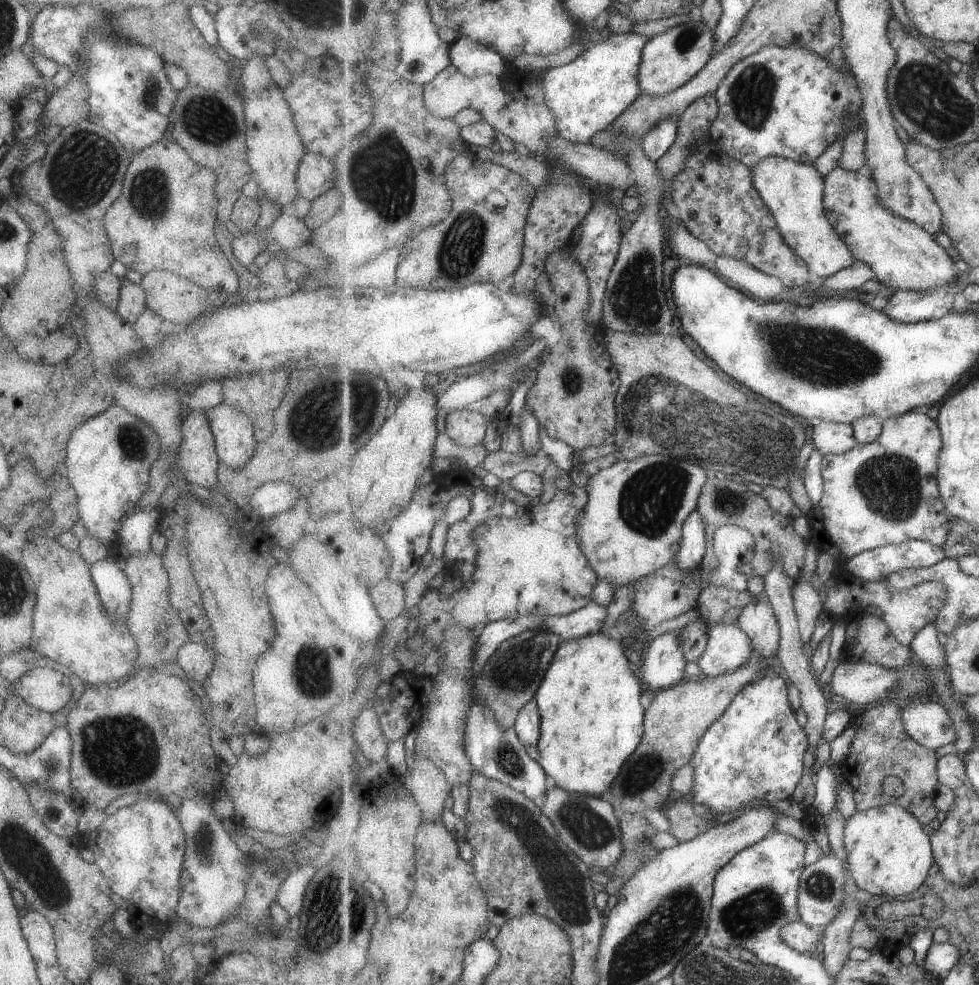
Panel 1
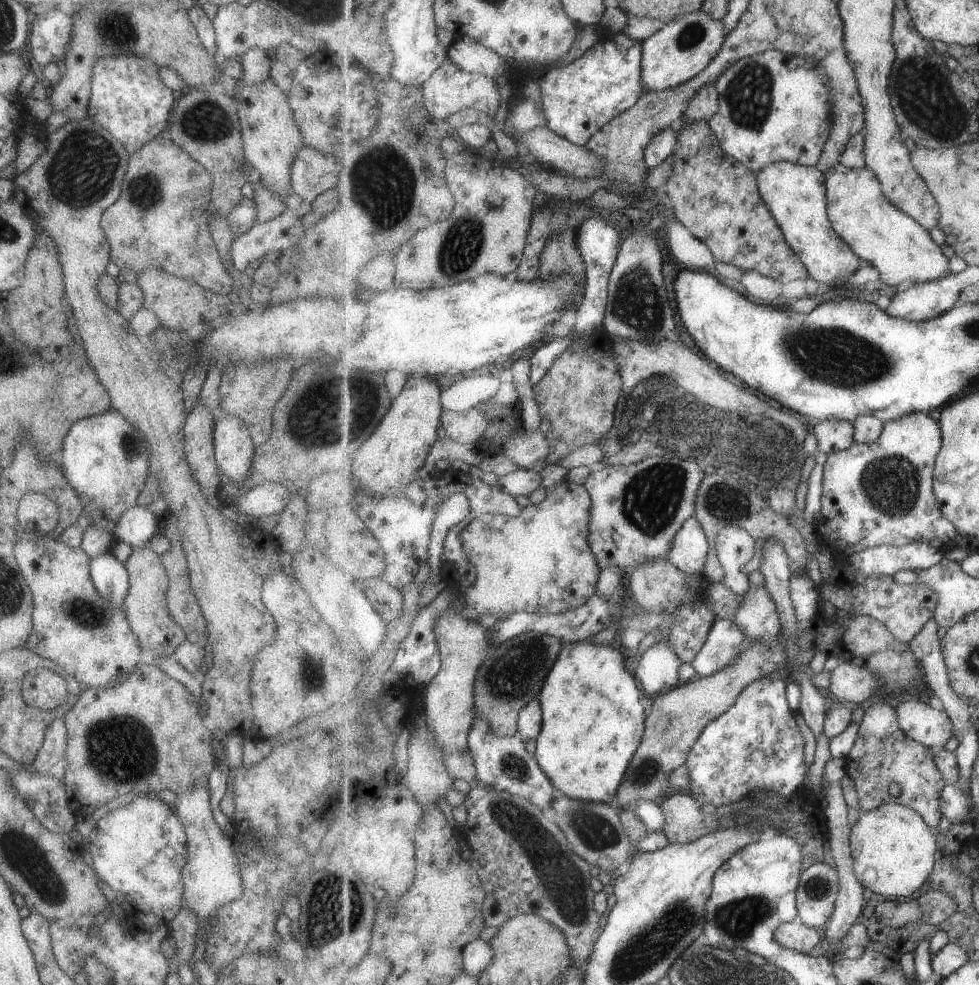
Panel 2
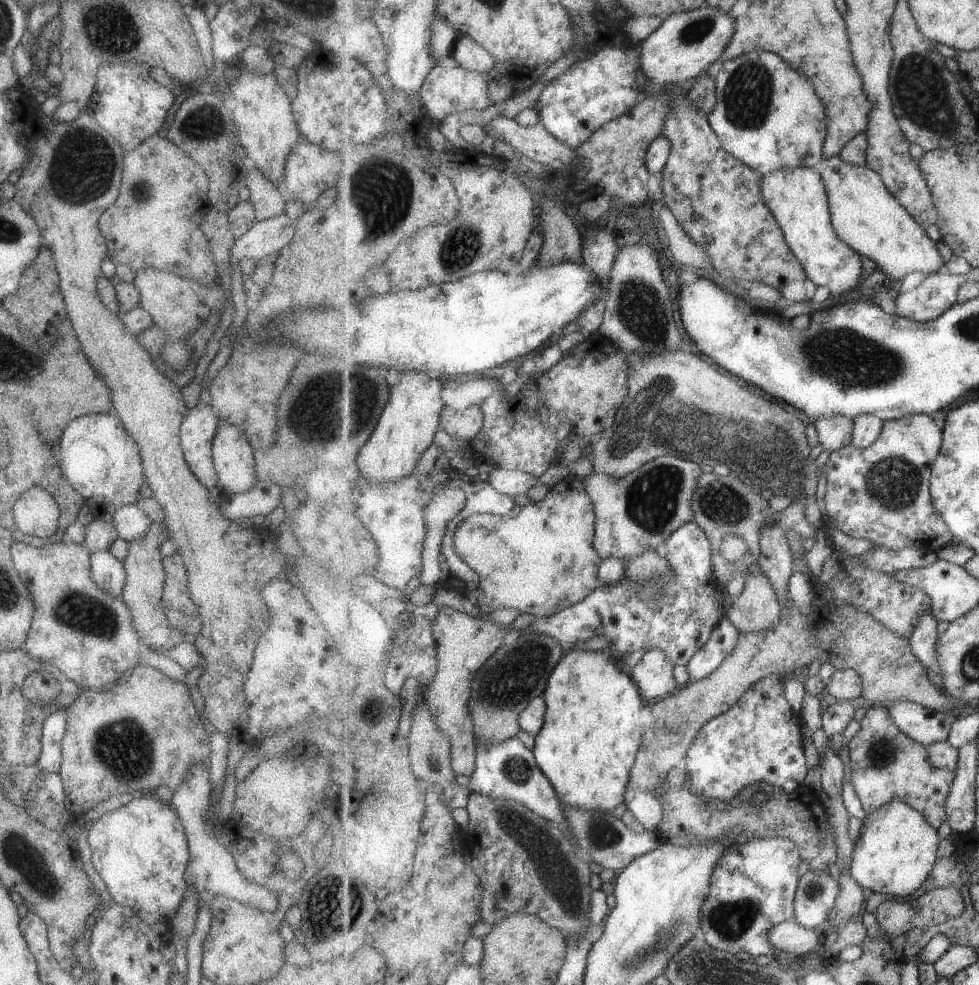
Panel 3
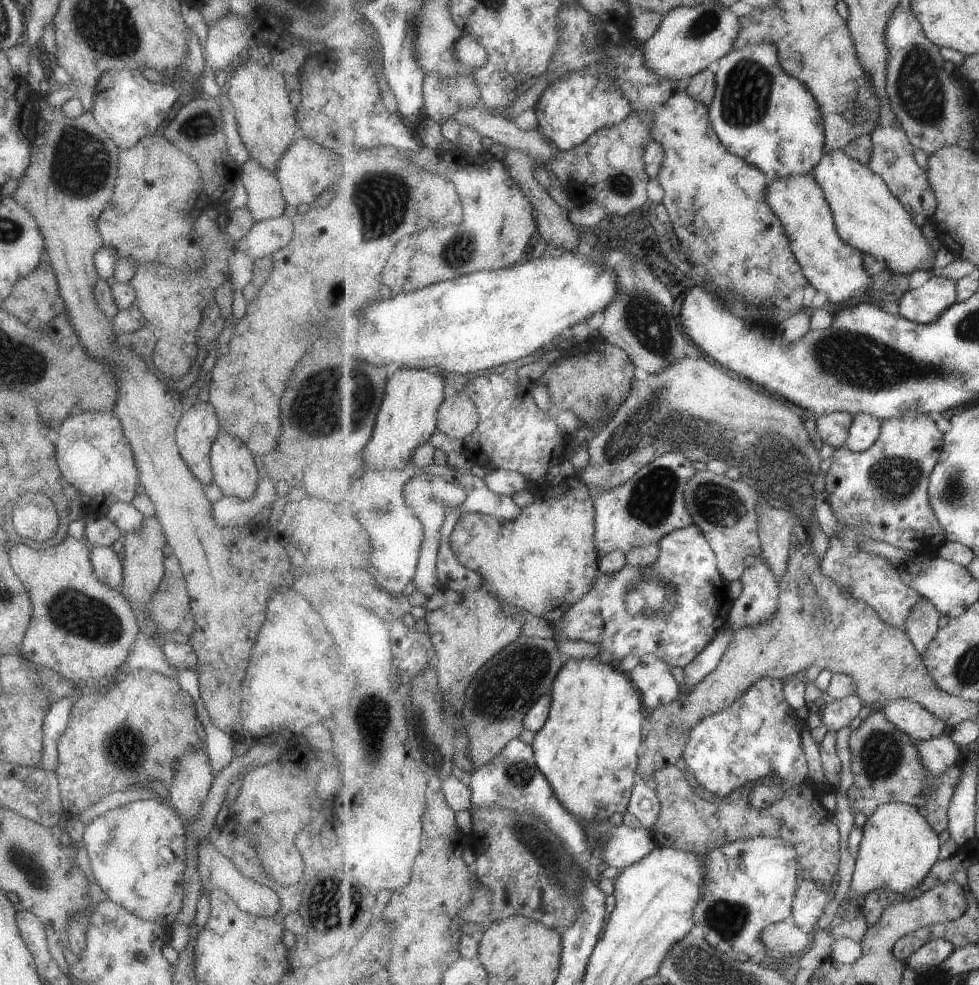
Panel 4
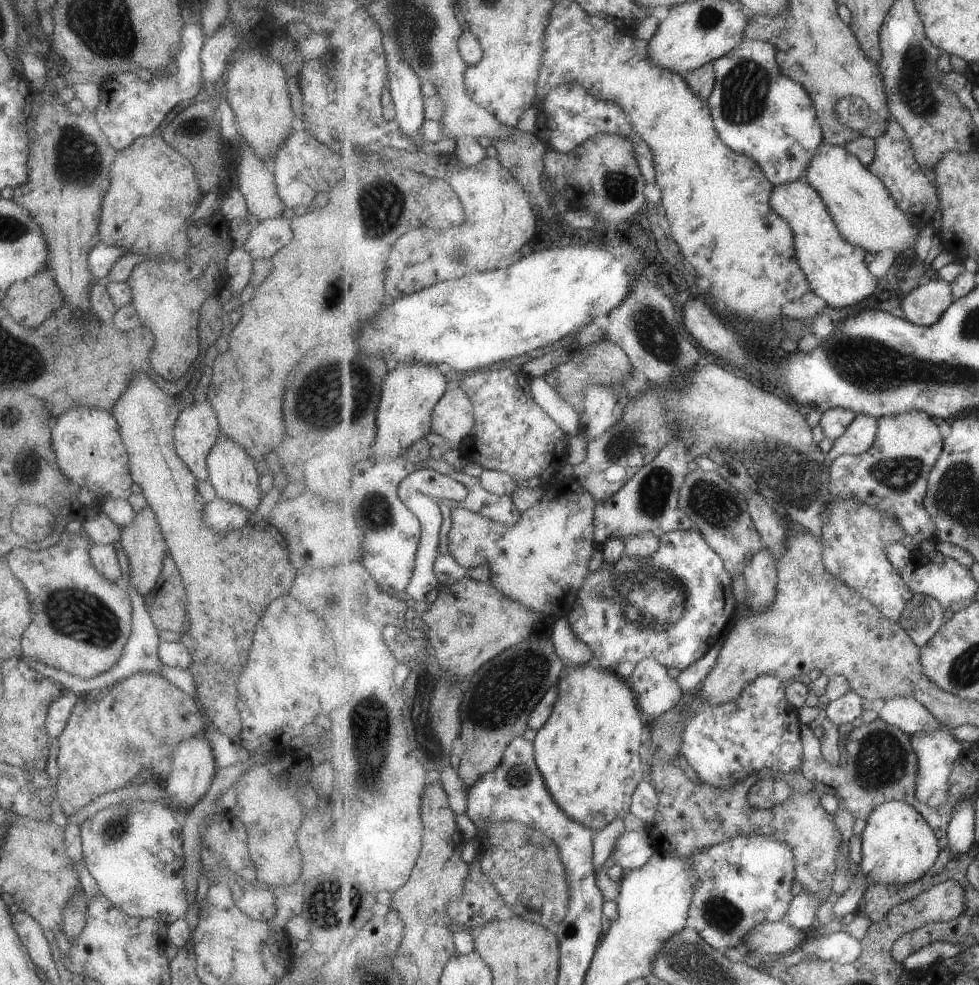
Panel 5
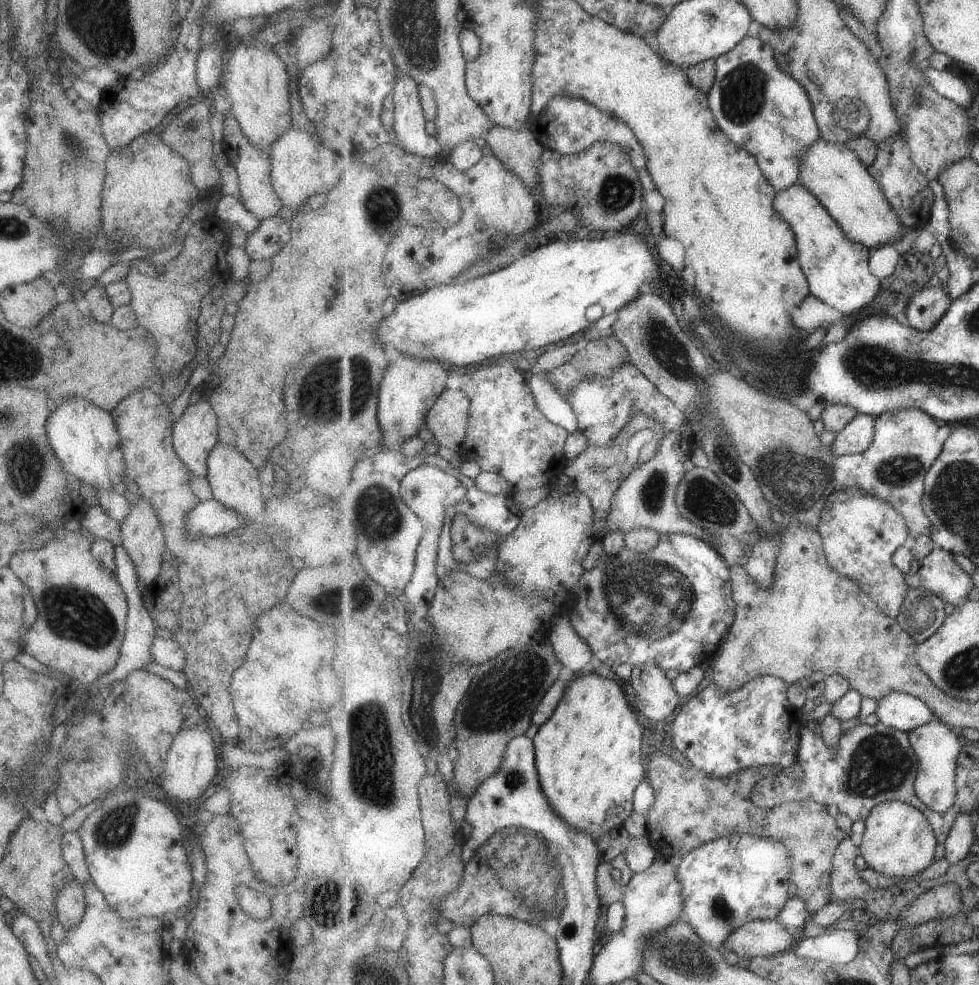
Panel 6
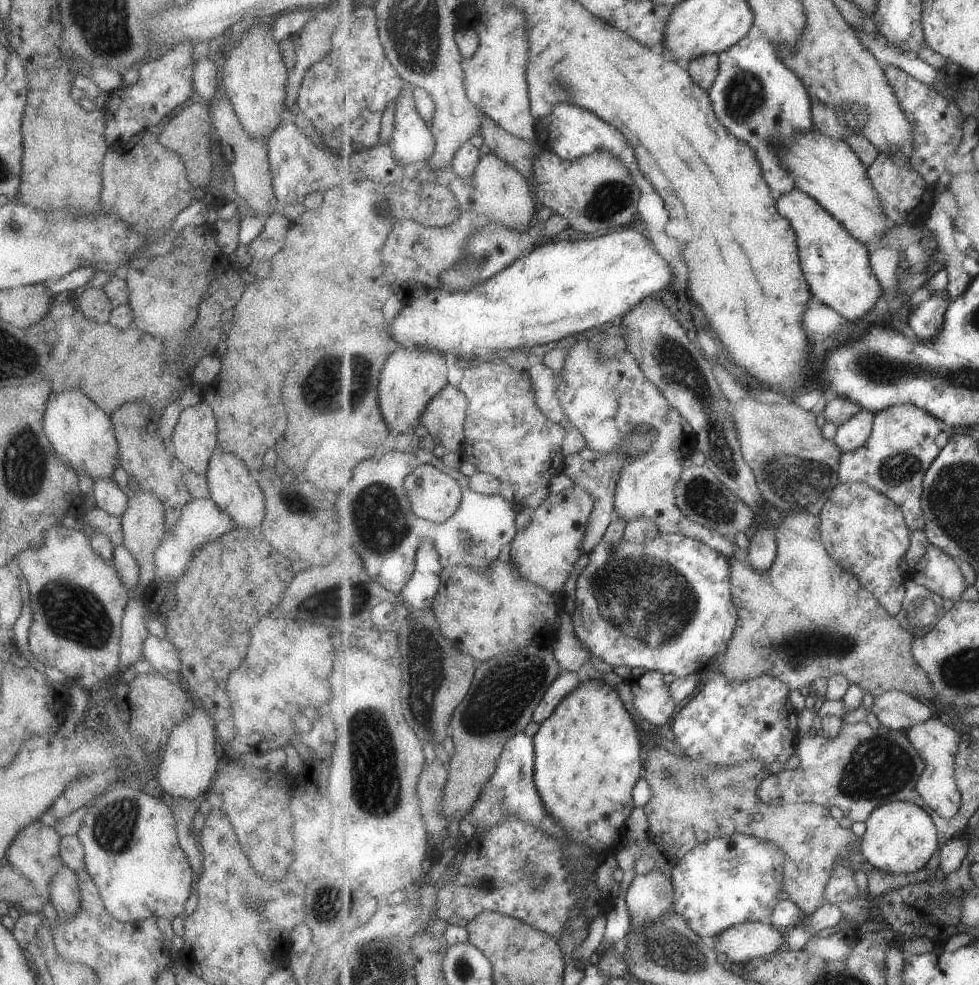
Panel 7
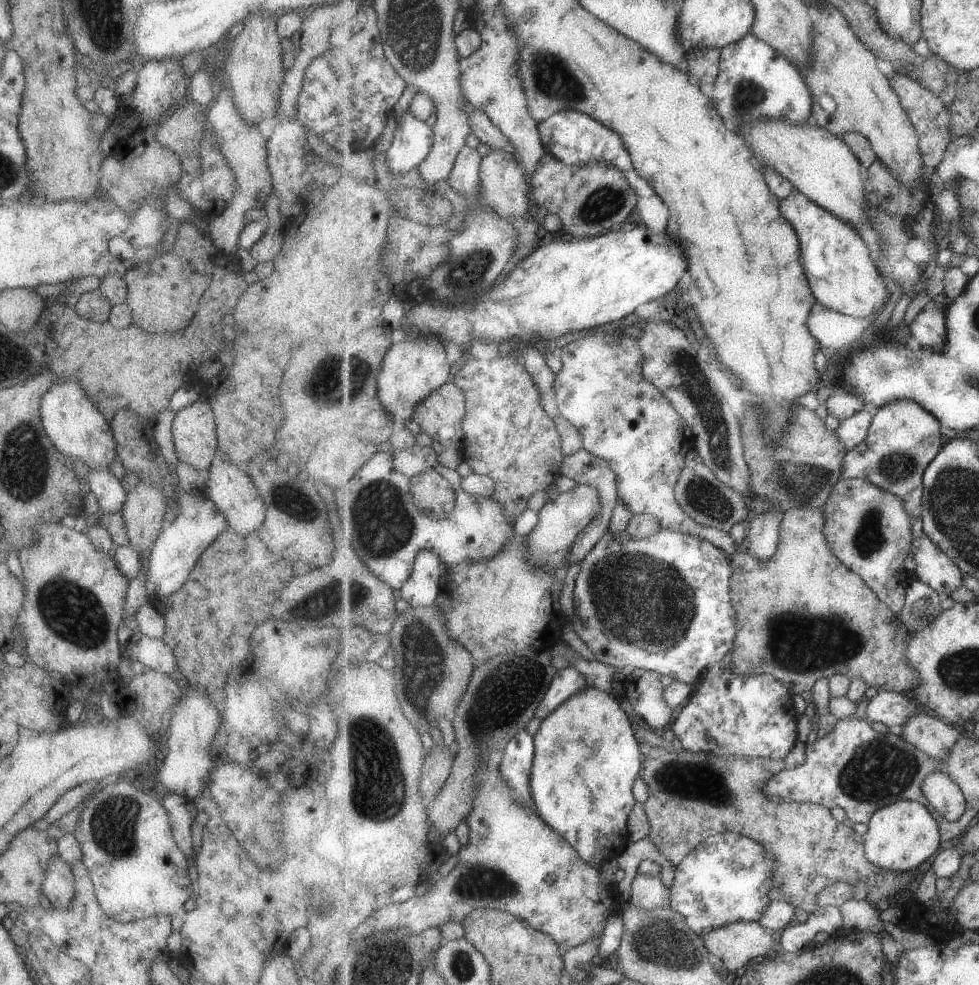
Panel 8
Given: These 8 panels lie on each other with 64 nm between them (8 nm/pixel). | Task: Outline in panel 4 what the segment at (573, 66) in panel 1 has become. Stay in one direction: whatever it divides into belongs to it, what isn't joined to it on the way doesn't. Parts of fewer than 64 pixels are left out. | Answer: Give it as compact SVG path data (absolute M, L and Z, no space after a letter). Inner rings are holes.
M586 71L585 73L570 73L561 81L549 85L543 92L542 97L536 104L535 109L539 116L540 125L538 130L542 132L545 139L552 141L561 151L569 151L584 144L591 136L602 129L619 125L627 121L632 114L632 109L627 99L620 91L617 91L609 81L598 73Z

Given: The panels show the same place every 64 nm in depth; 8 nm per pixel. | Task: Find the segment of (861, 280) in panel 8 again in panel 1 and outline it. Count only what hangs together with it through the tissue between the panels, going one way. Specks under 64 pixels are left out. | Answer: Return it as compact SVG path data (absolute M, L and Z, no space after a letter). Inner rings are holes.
M768 157L753 172L756 188L774 214L785 241L808 264L813 277L826 279L855 264L856 256L826 214L825 176L814 165L782 157Z

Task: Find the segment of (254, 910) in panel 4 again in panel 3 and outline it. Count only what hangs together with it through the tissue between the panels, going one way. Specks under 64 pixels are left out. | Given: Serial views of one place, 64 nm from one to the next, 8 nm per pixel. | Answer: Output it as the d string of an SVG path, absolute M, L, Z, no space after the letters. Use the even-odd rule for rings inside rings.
M195 763L188 768L183 783L172 792L168 803L181 822L188 845L189 863L184 873L187 887L193 887L196 891L198 906L202 904L209 906L210 901L217 894L221 894L257 911L275 911L278 904L275 894L263 885L246 880L239 873L233 858L228 854L225 846L217 840L213 825L208 824L211 794L208 768L202 763Z

